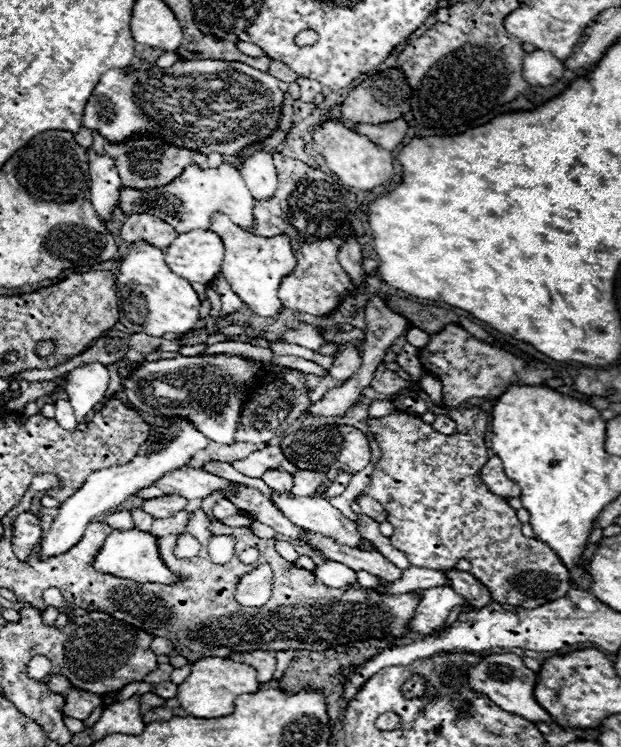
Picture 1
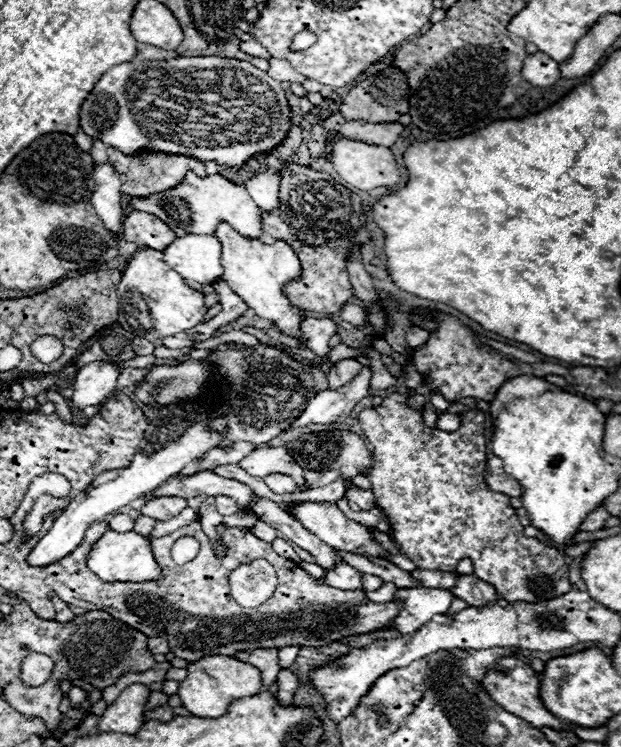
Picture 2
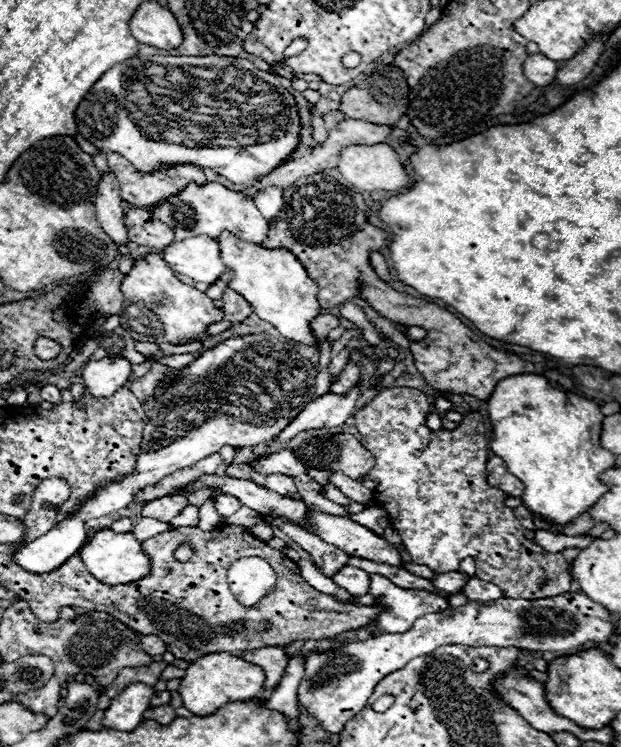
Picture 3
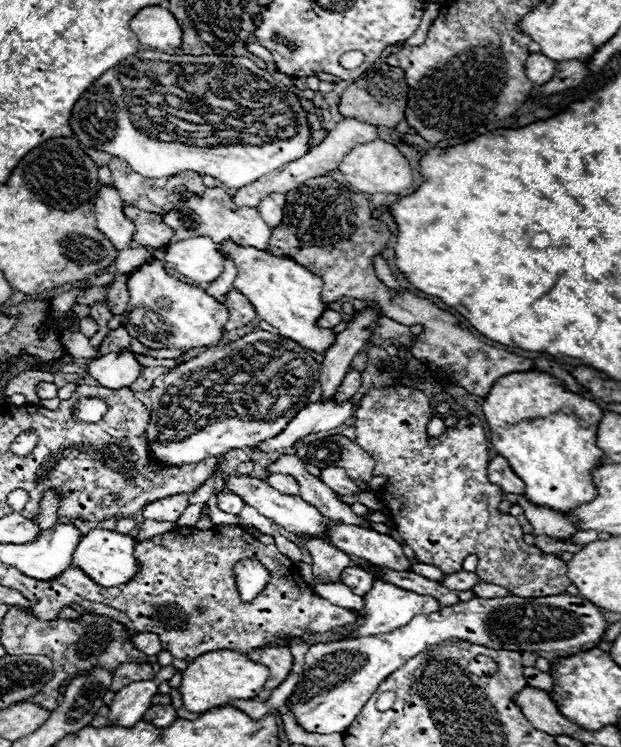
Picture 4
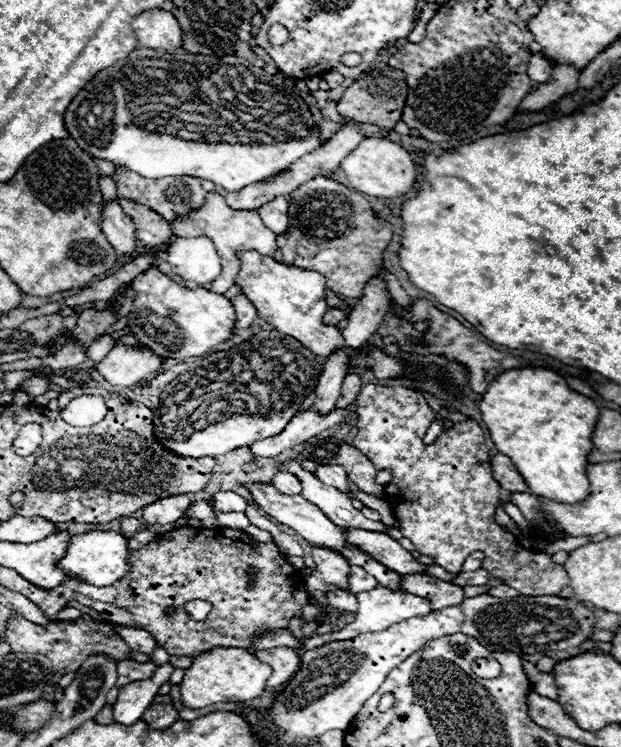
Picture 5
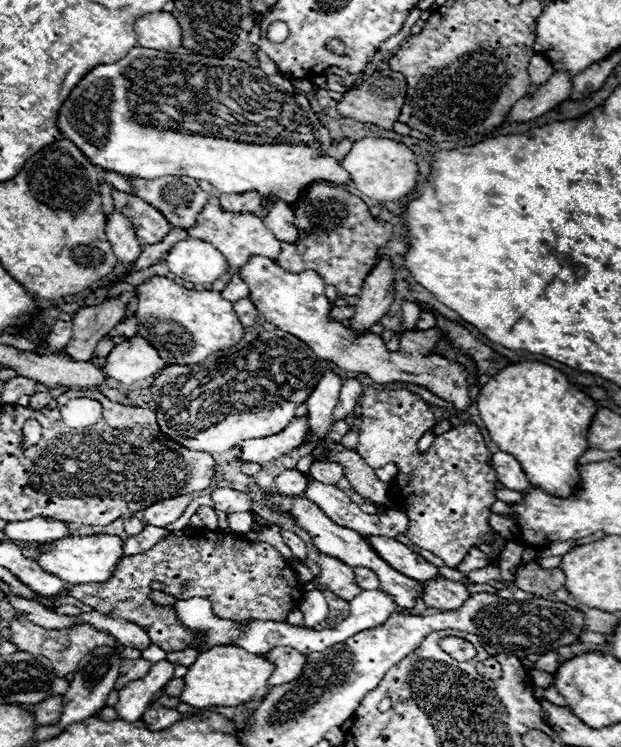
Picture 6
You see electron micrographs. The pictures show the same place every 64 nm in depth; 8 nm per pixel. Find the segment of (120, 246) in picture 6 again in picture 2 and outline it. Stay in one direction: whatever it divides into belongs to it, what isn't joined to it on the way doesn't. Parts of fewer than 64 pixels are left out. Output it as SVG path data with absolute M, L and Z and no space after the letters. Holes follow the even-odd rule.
M94 164L92 178L96 182L92 194L92 206L96 208L96 214L100 216L104 228L108 228L112 236L118 236L122 232L122 218L124 218L120 178L110 164Z

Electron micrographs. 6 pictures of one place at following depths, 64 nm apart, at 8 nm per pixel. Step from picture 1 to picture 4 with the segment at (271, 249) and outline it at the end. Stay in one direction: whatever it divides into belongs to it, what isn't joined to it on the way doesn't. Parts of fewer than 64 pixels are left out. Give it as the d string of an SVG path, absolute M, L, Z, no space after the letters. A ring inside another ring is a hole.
M226 242L224 250L238 266L238 276L234 280L234 288L242 292L252 306L256 308L256 314L272 324L282 336L296 340L302 348L314 350L318 354L324 354L328 346L336 342L334 330L320 328L316 322L324 314L326 306L322 302L322 286L324 282L316 278L310 270L296 264L288 258L276 258L270 252L262 252L256 248L242 248L234 242Z

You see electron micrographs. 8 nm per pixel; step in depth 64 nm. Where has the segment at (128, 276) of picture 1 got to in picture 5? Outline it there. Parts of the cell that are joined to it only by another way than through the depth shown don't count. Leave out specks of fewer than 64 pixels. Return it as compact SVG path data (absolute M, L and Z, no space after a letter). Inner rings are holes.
M154 266L142 272L132 280L134 290L134 314L142 318L142 328L150 330L132 330L132 334L154 350L158 356L176 358L180 362L188 362L192 358L200 358L212 352L218 344L228 342L234 336L236 314L228 298L216 296L204 288L184 288L178 282L170 280L166 274L158 272ZM160 314L160 316L146 316Z

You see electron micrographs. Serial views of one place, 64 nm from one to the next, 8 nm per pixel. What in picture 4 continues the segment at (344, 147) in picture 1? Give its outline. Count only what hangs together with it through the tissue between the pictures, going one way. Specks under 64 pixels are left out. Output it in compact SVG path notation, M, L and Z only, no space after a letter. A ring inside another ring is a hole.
M372 140L372 144L358 144L352 148L338 168L348 184L362 194L400 194L402 190L410 188L412 184L412 168L410 162L404 158L404 154L384 140Z

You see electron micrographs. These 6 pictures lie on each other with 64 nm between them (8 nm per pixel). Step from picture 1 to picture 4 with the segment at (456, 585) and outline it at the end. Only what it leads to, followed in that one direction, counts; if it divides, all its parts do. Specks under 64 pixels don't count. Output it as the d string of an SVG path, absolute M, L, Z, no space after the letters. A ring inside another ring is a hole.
M486 582L476 586L474 594L480 596L480 598L504 598L504 596L510 596L510 592L506 588L496 586L496 584L486 584Z

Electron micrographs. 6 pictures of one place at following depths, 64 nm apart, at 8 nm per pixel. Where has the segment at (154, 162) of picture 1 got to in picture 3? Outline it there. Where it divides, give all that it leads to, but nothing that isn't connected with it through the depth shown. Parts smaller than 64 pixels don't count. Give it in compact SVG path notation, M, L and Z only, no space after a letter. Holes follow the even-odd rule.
M108 152L106 156L108 156L110 172L116 176L116 180L120 180L120 196L122 196L122 200L126 200L132 206L142 208L142 210L150 210L152 206L162 204L170 196L176 196L176 192L182 192L190 182L196 182L196 184L206 182L206 176L198 166L188 164L188 166L176 166L176 168L166 170L166 172L158 172L158 174L142 174L128 160L124 160L122 156L118 156L114 152Z

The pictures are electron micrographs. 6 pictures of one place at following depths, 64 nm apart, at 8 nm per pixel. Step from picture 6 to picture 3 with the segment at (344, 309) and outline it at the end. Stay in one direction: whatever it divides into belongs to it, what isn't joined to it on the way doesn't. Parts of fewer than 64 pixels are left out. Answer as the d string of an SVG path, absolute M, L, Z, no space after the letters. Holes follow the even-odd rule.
M320 314L320 316L316 316L316 320L310 322L310 328L316 332L316 336L326 338L328 332L330 332L332 328L336 328L338 324L340 324L340 320L338 320L334 314Z

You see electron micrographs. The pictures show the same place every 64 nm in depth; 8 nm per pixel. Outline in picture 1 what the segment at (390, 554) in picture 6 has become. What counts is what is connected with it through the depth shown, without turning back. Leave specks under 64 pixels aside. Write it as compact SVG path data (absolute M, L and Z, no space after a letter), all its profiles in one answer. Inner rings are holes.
M272 494L274 504L282 510L284 516L288 516L296 526L304 530L318 532L322 536L332 538L340 546L358 548L362 544L362 534L358 532L356 522L348 520L344 514L340 514L338 508L334 508L324 498L302 498L286 494Z

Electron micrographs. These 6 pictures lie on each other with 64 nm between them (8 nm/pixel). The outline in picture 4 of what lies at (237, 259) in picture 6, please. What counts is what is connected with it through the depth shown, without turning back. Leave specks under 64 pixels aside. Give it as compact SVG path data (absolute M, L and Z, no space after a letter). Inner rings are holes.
M208 188L202 198L190 196L184 204L180 204L176 210L168 212L162 218L174 230L174 240L184 240L184 238L192 238L192 236L210 236L218 244L220 252L222 252L222 244L226 240L232 240L242 246L268 250L268 242L272 236L272 230L266 226L266 222L262 220L260 212L256 208L236 206L232 202L230 194L226 194L222 188ZM222 252L222 256L224 256L224 272L206 288L206 292L214 298L224 298L232 290L232 282L238 274L236 264L232 264L232 260L228 260L228 254Z

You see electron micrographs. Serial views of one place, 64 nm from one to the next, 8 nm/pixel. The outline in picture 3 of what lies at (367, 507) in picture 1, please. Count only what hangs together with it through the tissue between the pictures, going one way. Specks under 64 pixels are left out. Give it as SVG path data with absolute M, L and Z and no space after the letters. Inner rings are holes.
M332 472L332 476L328 478L328 484L336 486L344 496L348 496L350 500L354 500L358 504L366 504L368 506L368 500L372 498L372 490L368 490L360 482L344 476L342 472Z

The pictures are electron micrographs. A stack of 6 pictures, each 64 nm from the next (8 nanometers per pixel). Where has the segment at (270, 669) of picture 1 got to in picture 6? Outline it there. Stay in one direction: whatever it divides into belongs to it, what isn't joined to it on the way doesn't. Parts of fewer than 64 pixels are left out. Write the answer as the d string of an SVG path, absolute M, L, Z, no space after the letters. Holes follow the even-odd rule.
M274 648L272 652L266 652L264 656L276 664L276 670L268 678L270 686L288 684L290 680L296 680L302 676L306 656L296 652L296 648Z

